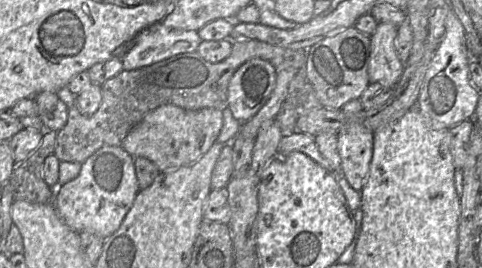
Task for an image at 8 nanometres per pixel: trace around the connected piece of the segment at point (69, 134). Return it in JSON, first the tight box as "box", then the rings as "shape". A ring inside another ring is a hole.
{"box":[55,39,306,163],"shape":[[[235,39],[231,54],[219,63],[210,63],[196,51],[179,54],[134,70],[123,70],[101,86],[102,101],[91,116],[80,113],[76,105],[68,108],[65,126],[57,132],[55,156],[59,161],[83,163],[104,146],[121,146],[129,131],[144,116],[163,105],[175,105],[186,110],[228,107],[228,86],[237,69],[246,61],[260,58],[269,61],[276,70],[293,68],[304,71],[306,49],[273,46],[257,39]]]}

